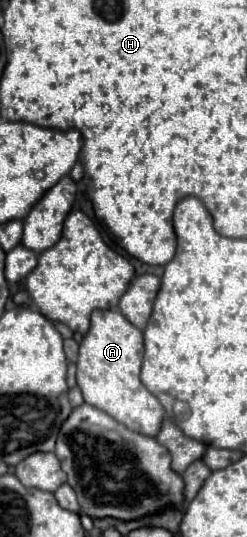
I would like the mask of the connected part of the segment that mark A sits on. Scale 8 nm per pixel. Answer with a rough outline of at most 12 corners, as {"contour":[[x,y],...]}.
{"contour":[[93,311],[79,345],[85,403],[155,437],[165,409],[139,379],[143,333]]}

